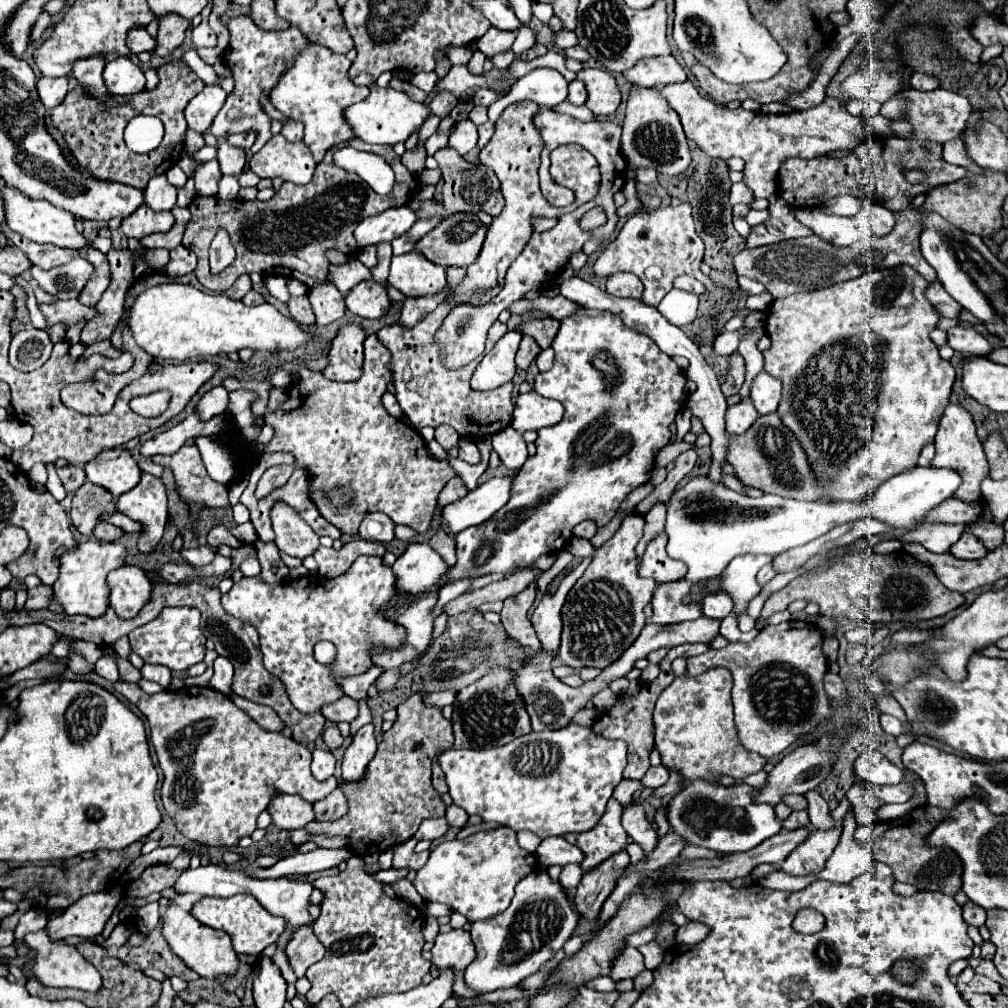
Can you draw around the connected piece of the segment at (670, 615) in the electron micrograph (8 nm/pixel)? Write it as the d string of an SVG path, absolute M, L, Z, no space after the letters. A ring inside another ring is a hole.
M686 579L676 581L674 585L660 585L654 591L654 599L652 599L652 607L654 607L652 623L654 625L674 625L674 623L682 623L682 621L700 617L702 603L692 603L692 605L682 603L682 599L690 593L692 587L694 583Z

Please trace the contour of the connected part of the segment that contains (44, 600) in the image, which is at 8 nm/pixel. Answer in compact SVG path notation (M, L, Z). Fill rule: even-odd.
M38 585L34 589L28 589L28 601L26 601L26 611L38 611L46 609L52 599L52 587L50 585Z

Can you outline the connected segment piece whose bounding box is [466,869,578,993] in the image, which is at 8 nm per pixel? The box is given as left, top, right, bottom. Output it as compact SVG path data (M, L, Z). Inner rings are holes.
M534 869L516 885L516 895L504 913L472 923L470 937L476 947L476 959L466 969L466 985L480 993L518 985L564 947L572 937L576 923L578 913L574 911L566 889L550 879L546 869Z

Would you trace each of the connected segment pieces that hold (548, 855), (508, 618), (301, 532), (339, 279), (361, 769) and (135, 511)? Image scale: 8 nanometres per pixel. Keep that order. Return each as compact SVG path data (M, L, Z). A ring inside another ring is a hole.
M546 837L536 849L536 857L540 859L542 867L550 867L550 865L564 867L568 863L580 863L582 851L570 845L564 837Z
M530 583L522 593L514 595L514 597L508 597L504 601L504 607L502 607L502 613L500 613L506 633L510 637L516 637L530 651L540 649L540 641L538 641L538 637L534 633L534 627L526 617L528 609L534 603L534 595L536 595L536 583Z
M274 505L272 527L276 533L276 545L286 555L304 559L308 555L314 555L320 547L318 535L288 505Z
M352 257L346 265L332 265L330 267L330 281L342 291L348 293L352 287L356 287L360 281L374 281L368 267L364 267L362 261Z
M364 725L354 737L342 759L342 779L346 783L358 783L366 777L366 765L376 753L374 725Z
M142 473L138 487L116 499L116 509L140 523L142 531L138 537L138 551L146 555L152 553L164 535L168 519L164 483L154 475Z

